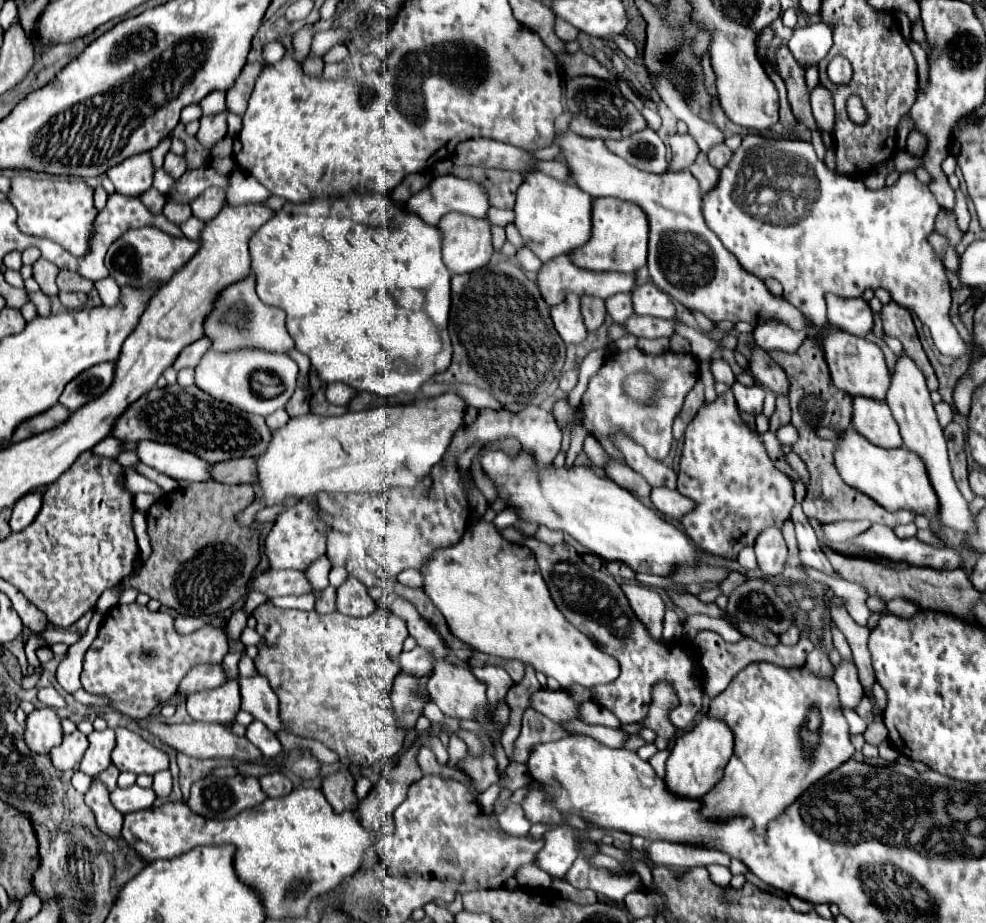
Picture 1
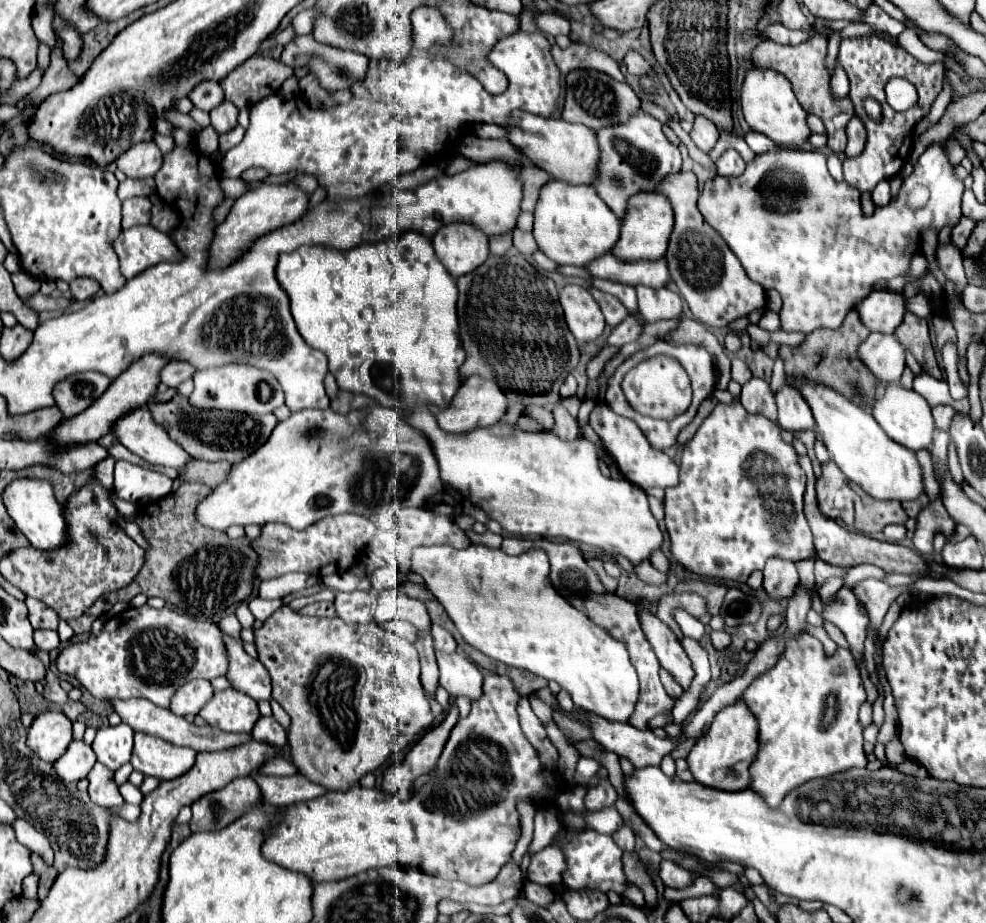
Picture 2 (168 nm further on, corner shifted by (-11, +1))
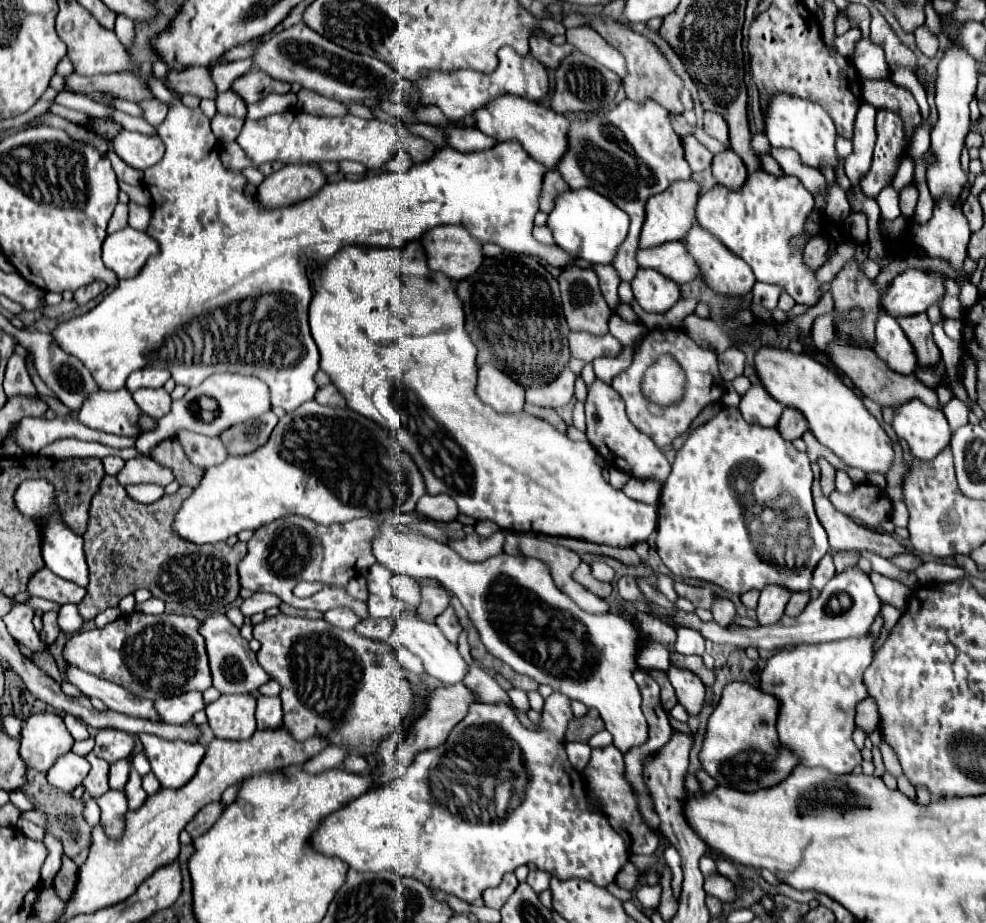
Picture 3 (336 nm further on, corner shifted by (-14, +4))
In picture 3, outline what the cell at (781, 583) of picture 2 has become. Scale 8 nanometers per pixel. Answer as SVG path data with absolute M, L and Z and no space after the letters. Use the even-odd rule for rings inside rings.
M766 586L766 590L760 594L760 602L756 608L758 622L762 626L776 624L784 614L788 598L790 594L786 594L786 590L778 590L778 586Z

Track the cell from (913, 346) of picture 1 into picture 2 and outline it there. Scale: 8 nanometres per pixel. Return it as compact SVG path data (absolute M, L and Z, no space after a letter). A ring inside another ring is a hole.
M907 311L903 317L903 323L895 329L895 337L905 349L909 349L915 355L919 365L931 377L943 379L943 373L935 361L935 351L933 351L931 341L929 341L929 325L925 319Z

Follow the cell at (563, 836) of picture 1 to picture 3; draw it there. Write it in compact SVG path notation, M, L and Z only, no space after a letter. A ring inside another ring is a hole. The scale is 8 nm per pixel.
M532 870L532 872L528 874L526 882L530 884L530 888L532 888L536 894L540 894L540 892L548 890L548 884L550 884L550 874L544 874L542 870Z

